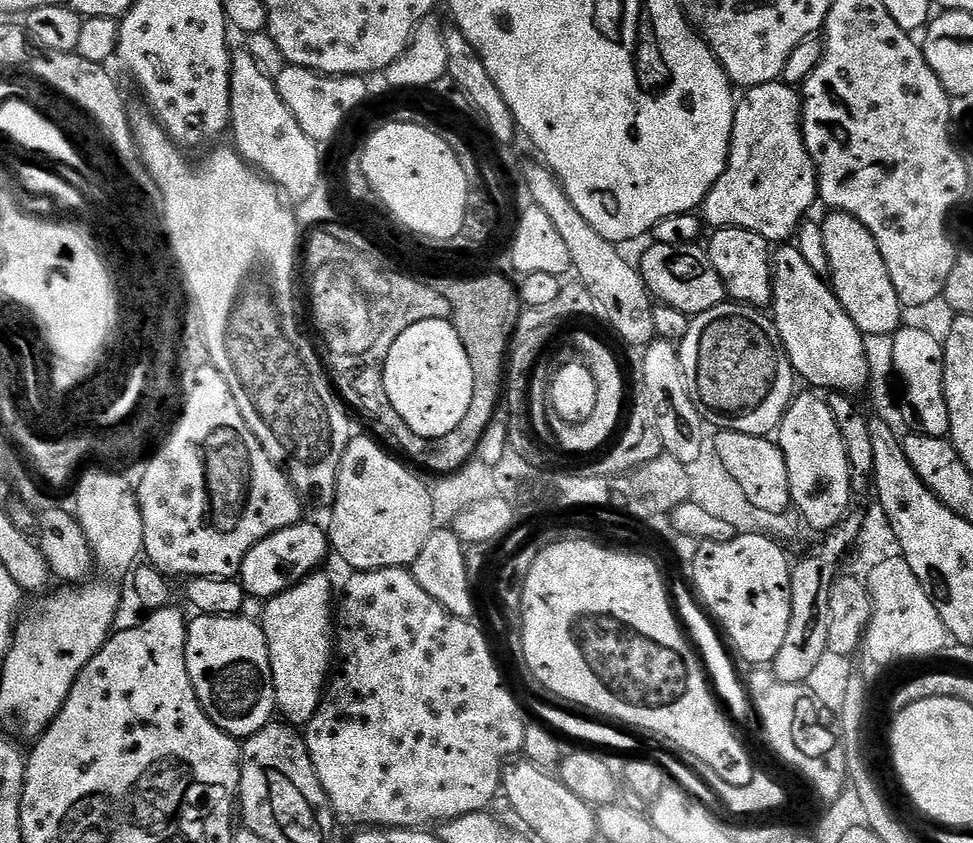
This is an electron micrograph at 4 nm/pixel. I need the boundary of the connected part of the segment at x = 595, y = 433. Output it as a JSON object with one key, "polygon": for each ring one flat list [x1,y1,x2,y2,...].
{"polygon":[[580,332,577,334,574,340,577,348,580,350,579,355,583,358,583,361,588,365,588,369,594,374,595,385,598,386,597,405,594,406,593,413,586,422,580,422,576,428,560,428,556,434,556,438,559,444,568,452,574,454,586,454,588,452,594,452,598,448,602,447,612,436,617,433,619,426,622,422,622,417,626,408,626,402,624,406,624,376,622,370,618,364,617,358,613,352,598,338,588,332]]}

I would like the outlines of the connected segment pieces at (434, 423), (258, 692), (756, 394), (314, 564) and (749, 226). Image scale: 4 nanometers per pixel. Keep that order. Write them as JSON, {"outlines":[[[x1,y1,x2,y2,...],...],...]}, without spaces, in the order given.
{"outlines":[[[423,320,398,334,394,346,390,346,390,354,386,358,384,367,384,385,386,386,386,398,390,398,390,406,398,410,398,418,414,434,418,434,427,440,437,440,462,418,466,418,466,410,470,410,470,398,474,398,474,370,470,366,470,354,466,354,466,346,462,346,462,338,444,320]],[[240,614,193,617,188,620,186,670,190,670,198,702,218,730,237,738,250,737,273,723,277,711,264,629,259,623,244,620]],[[735,302,714,306,689,319,688,329,678,347,686,390,690,390,701,418,711,427,713,424,713,429,766,437,771,437,779,429,786,410,797,395,798,377,782,346,776,322,767,311]],[[301,522,270,534,270,538,262,538,262,542,258,542,258,546,254,546,240,563,238,579,247,595,267,602,312,575,327,556,330,556,327,531,321,525,319,528,316,524]],[[783,82,747,89,736,105,726,170,702,205,703,223,712,230,754,230,770,242,788,242,817,200,816,167,804,145,801,93]]]}

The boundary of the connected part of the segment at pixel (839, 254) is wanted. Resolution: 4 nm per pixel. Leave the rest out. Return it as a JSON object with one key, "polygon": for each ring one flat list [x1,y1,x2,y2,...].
{"polygon":[[832,210,827,215,820,229,822,239,826,241,826,258,830,258,830,287,842,310,850,314,850,322,854,322,865,336,893,335,902,324,902,305,898,290,894,290,894,282,890,282,882,250,878,250,878,242,874,242,874,234,870,234,870,230,850,214]]}

